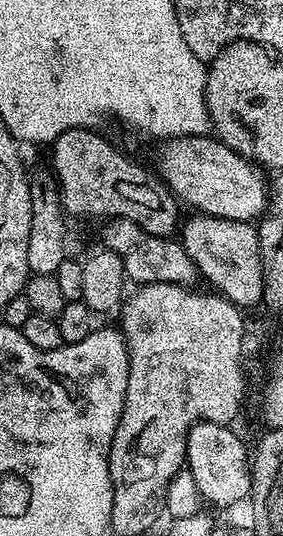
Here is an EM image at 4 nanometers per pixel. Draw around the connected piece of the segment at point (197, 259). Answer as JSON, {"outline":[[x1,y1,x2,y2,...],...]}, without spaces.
{"outline":[[195,212,181,222,180,242,188,253,188,258,198,269,199,274,206,277,207,286,213,287,221,296,227,297,232,304,249,311,253,305,262,305,262,292,264,291,264,275,262,274,262,256,258,250,258,230,249,221,233,221,223,217,210,217,207,213]]}

